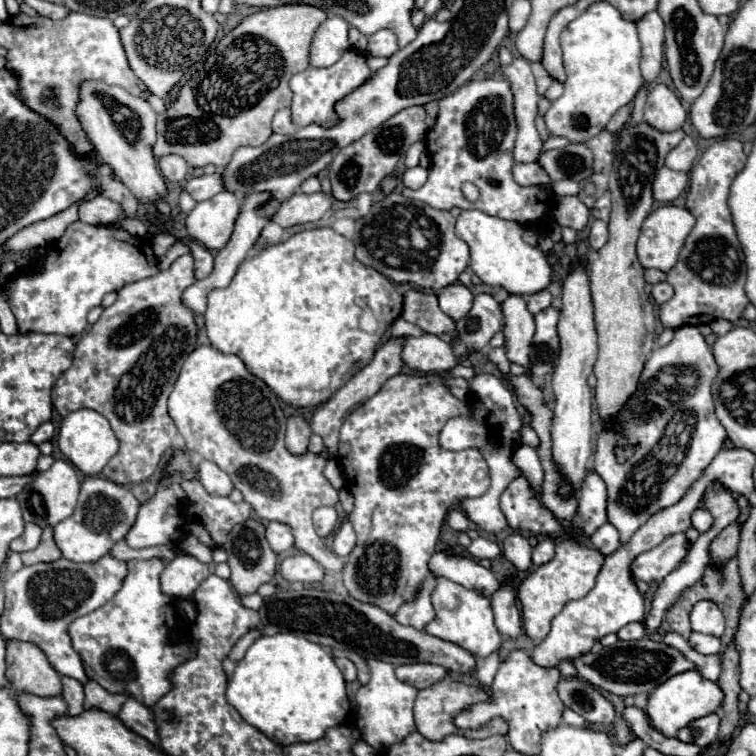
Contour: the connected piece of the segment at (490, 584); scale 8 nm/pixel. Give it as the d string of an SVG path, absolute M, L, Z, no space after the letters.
M435 553L429 561L429 569L437 577L445 577L485 597L491 597L501 587L495 575L489 569L479 567L471 557L449 557L447 553Z

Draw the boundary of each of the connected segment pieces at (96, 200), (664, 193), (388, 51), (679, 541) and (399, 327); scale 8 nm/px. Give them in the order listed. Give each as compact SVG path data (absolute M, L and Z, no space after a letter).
M97 195L79 205L79 221L83 221L83 223L111 225L111 223L117 223L119 219L123 219L123 211L121 211L119 203L115 203L107 197Z
M663 167L659 171L659 175L653 181L653 197L659 203L669 203L675 201L679 195L685 193L687 189L687 173L679 173L679 171L671 171L667 167Z
M391 29L377 31L375 35L369 37L369 47L367 47L369 57L391 57L395 51L399 51L399 45Z
M685 533L669 535L663 543L657 547L641 553L635 557L631 565L631 573L635 579L641 579L645 583L661 583L667 573L671 573L687 555L691 543L685 537Z
M399 317L399 319L391 325L391 339L407 337L407 335L423 335L423 331L419 331L419 327L415 327L413 323L407 323L403 317Z

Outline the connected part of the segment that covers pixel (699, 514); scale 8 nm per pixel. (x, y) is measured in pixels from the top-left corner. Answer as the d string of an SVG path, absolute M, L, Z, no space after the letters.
M695 509L693 515L691 515L691 525L703 533L707 531L707 527L711 527L711 513L709 511L703 511L703 509Z

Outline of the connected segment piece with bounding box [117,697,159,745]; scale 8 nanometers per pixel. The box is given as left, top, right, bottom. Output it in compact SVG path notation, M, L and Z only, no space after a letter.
M129 697L121 705L121 711L117 717L129 731L135 731L137 735L145 737L149 743L159 745L159 737L155 735L155 723L151 723L151 713L145 705L141 705L133 697Z

